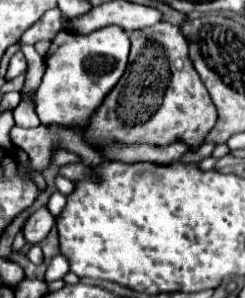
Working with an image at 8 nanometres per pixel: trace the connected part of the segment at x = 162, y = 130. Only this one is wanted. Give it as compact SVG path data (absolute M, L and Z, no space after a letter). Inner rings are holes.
M160 23L146 31L132 31L130 41L132 49L126 73L92 115L84 137L96 145L106 145L110 141L126 145L168 145L182 139L190 147L200 147L216 123L216 107L190 61L188 41L182 29L178 25ZM178 59L184 61L182 71L176 71L174 67L174 61Z

